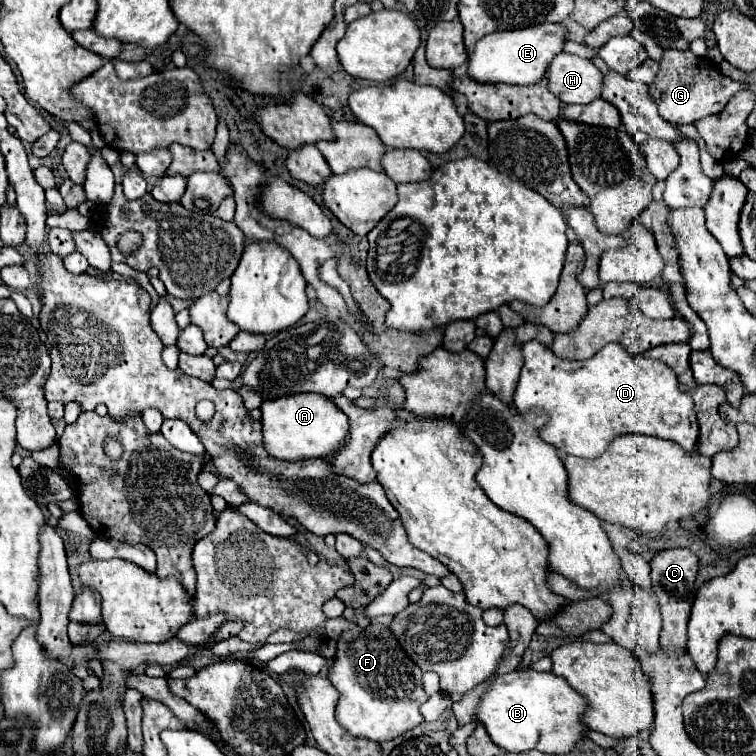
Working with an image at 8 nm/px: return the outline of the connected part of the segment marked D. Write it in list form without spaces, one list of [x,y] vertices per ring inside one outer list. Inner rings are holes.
[[[537,339],[523,345],[523,355],[525,365],[513,393],[513,403],[521,413],[531,407],[547,413],[549,423],[541,429],[541,437],[561,453],[593,459],[615,437],[627,433],[671,439],[685,451],[695,451],[697,417],[693,399],[679,391],[677,375],[663,361],[633,355],[619,343],[605,345],[587,361],[569,361],[555,357]]]

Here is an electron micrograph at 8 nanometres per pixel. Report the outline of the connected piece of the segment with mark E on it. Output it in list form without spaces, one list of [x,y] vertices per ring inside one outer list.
[[[541,23],[517,31],[497,31],[483,37],[469,57],[469,77],[479,83],[513,83],[533,85],[545,77],[545,71],[555,55],[563,51],[567,29],[561,23]]]

